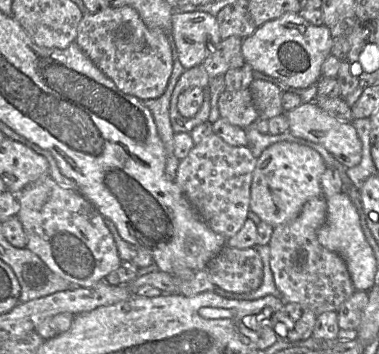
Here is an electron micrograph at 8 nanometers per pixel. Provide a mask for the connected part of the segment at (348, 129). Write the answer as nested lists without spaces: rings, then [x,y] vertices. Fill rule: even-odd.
[[[314,102],[301,103],[298,107],[285,111],[289,122],[289,132],[296,137],[323,146],[347,169],[358,165],[362,157],[362,143],[353,123],[340,121]]]

